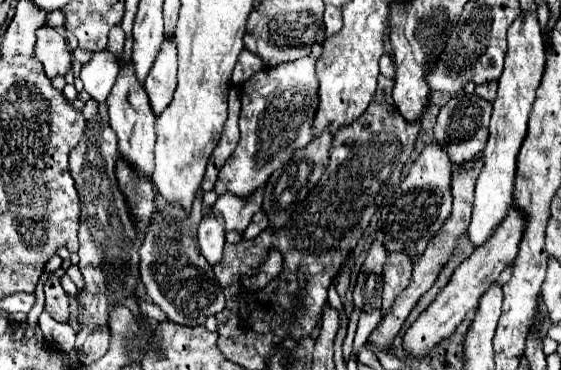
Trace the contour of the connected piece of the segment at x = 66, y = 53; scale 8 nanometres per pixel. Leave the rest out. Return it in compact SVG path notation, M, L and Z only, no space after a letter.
M44 24L42 28L38 28L36 38L38 40L36 40L34 56L44 66L46 76L50 80L56 76L64 76L68 72L68 68L72 66L72 54L66 46L64 36L58 30Z

